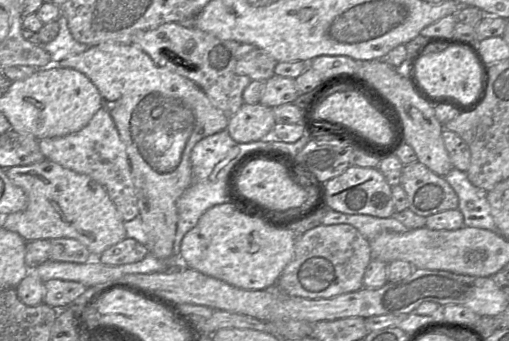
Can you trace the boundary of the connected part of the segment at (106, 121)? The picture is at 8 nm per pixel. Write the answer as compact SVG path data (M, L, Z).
M99 109L81 130L61 137L43 138L38 144L45 159L87 175L103 186L124 222L139 215L126 147L107 109Z

